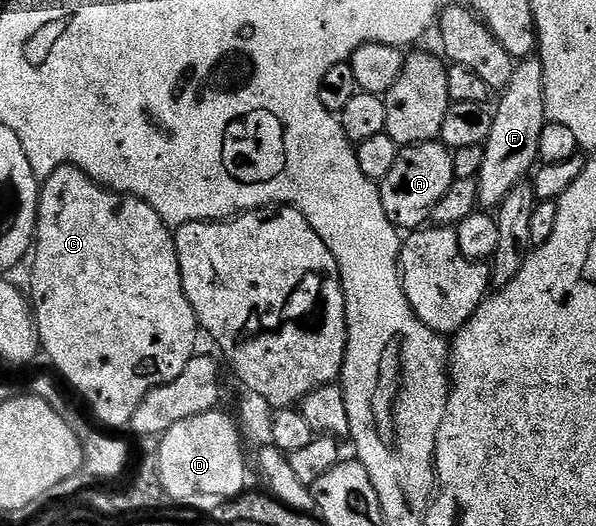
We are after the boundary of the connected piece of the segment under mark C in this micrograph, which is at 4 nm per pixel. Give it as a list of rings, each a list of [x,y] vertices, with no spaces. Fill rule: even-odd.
[[[61,166],[56,168],[56,172],[52,172],[52,176],[48,176],[41,183],[38,191],[38,232],[32,247],[32,262],[33,258],[34,271],[30,274],[31,282],[28,294],[33,299],[32,313],[38,328],[41,353],[50,357],[51,364],[62,373],[63,380],[72,389],[82,393],[83,400],[90,405],[91,412],[99,418],[97,421],[103,427],[129,427],[132,412],[136,412],[140,400],[144,396],[148,396],[148,392],[152,388],[160,388],[164,384],[176,380],[176,376],[180,376],[180,372],[184,372],[184,368],[188,368],[188,360],[192,360],[199,349],[198,317],[192,304],[188,304],[188,296],[184,292],[184,284],[180,276],[180,260],[176,256],[176,244],[171,227],[167,226],[164,220],[160,220],[160,216],[156,216],[156,208],[144,204],[144,200],[105,190],[103,186],[92,181],[80,168]]]

